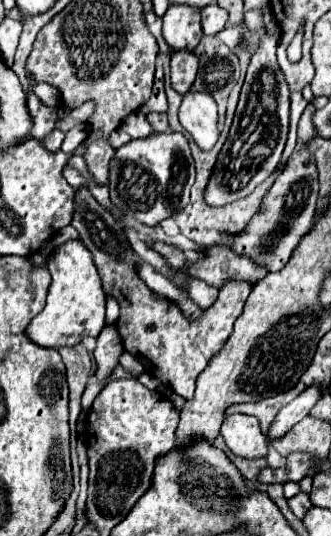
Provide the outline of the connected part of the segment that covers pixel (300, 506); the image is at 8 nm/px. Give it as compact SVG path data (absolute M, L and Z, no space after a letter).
M298 492L294 498L288 500L288 506L302 520L304 514L306 514L306 510L312 506L312 502L310 502L310 496L306 492Z

